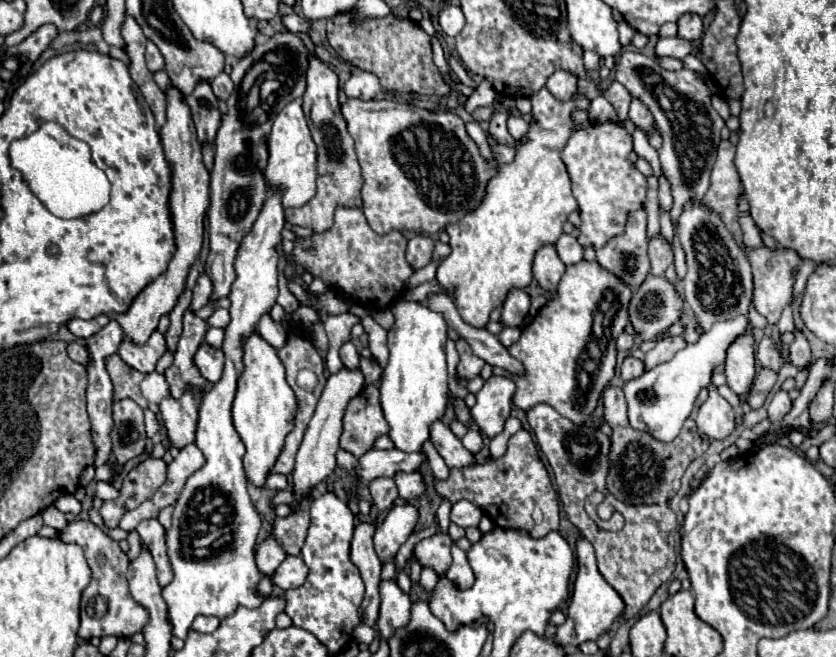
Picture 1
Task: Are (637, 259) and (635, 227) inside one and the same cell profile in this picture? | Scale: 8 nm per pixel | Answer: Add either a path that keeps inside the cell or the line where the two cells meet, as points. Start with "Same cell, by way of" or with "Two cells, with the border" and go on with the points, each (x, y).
Same cell, by way of (643, 245)

